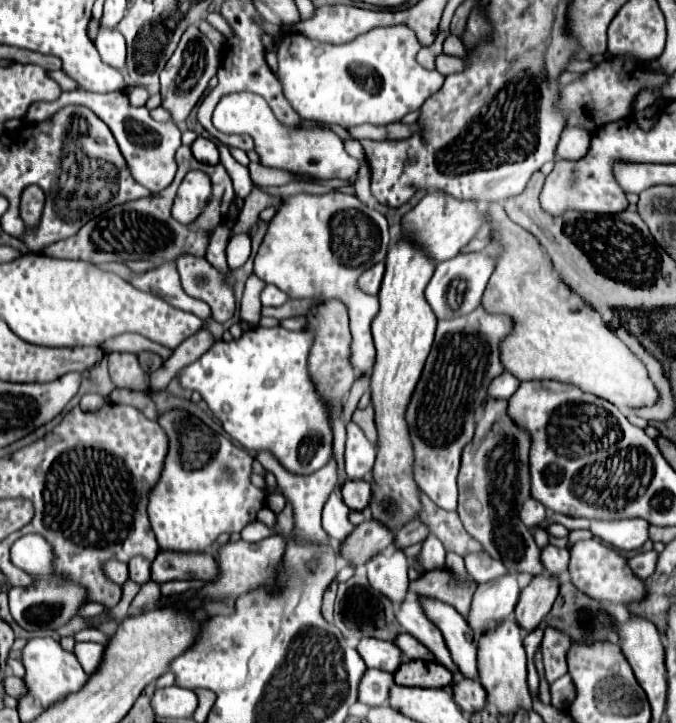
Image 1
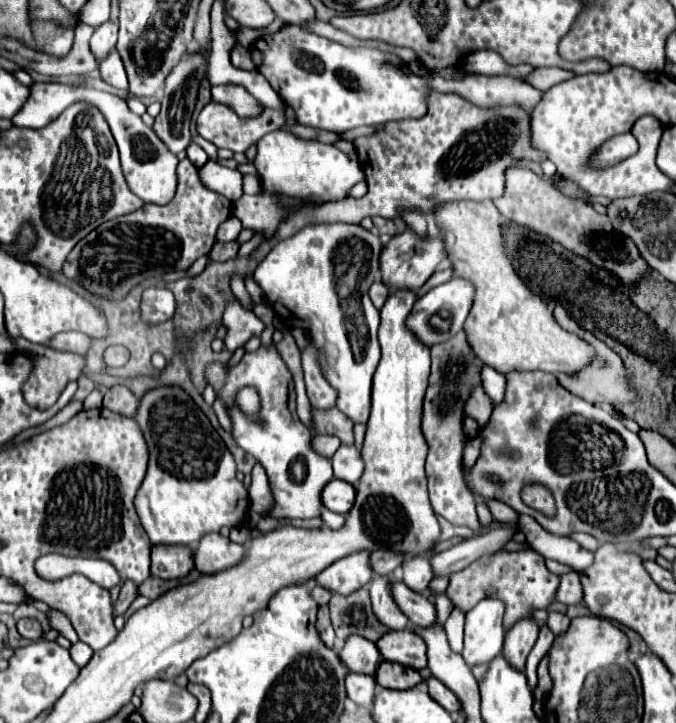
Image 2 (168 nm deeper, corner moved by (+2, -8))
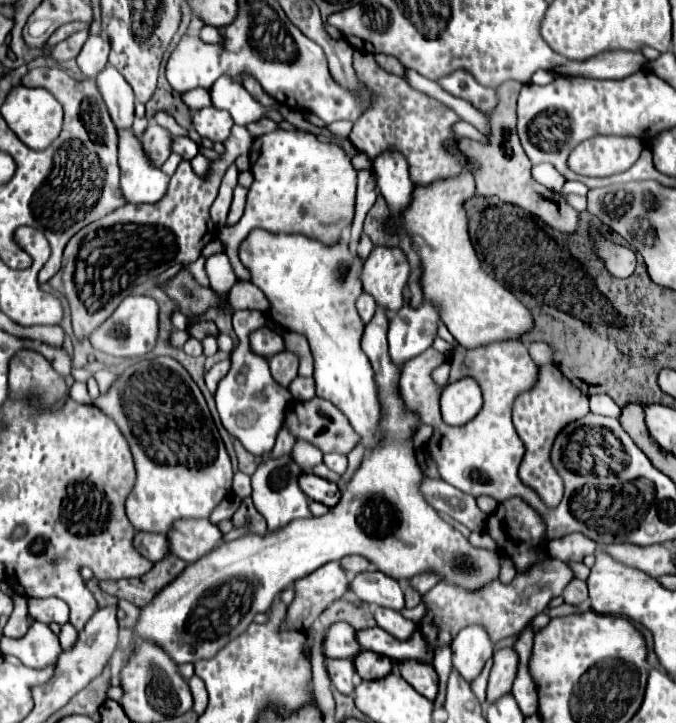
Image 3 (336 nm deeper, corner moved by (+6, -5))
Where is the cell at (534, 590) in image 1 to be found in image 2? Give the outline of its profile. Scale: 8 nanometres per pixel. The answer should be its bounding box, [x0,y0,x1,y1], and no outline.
[503,619,539,671]

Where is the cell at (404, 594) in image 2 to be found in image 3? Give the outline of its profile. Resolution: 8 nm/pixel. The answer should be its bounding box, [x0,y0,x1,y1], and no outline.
[351,570,405,610]

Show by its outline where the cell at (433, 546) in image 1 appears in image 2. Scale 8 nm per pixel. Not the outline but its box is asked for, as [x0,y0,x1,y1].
[403,557,433,593]

